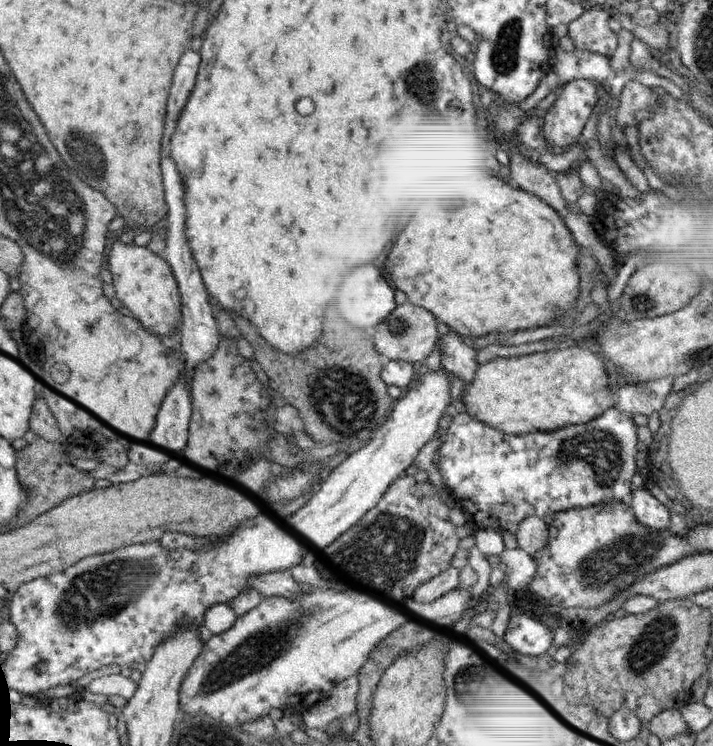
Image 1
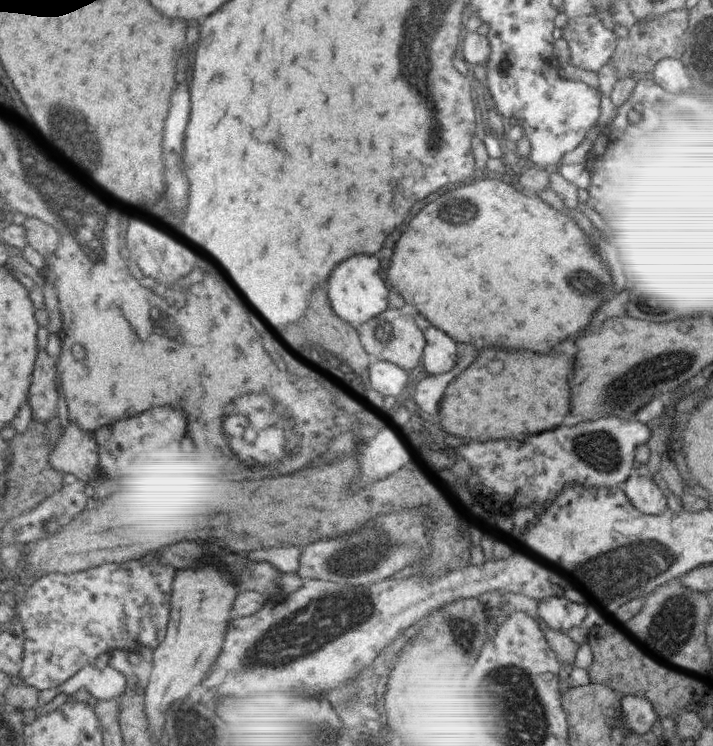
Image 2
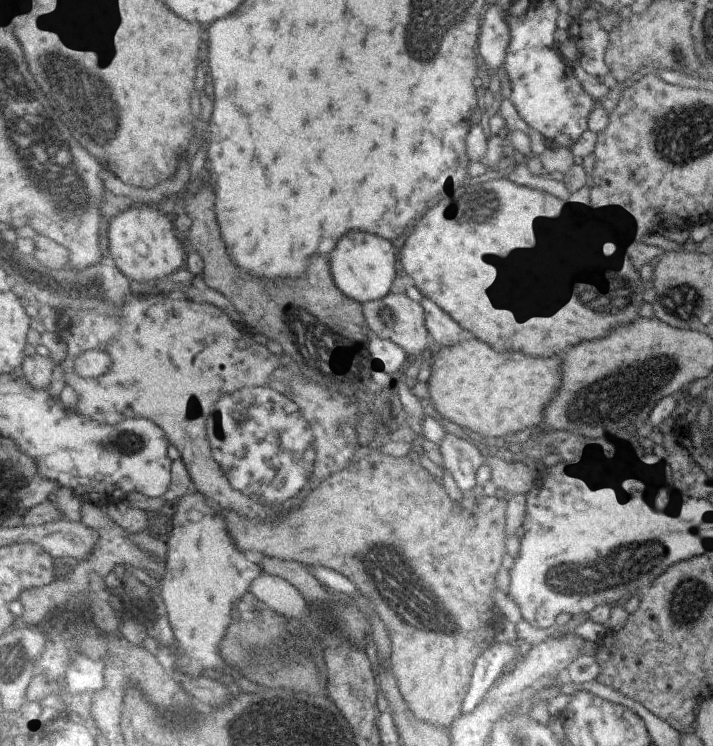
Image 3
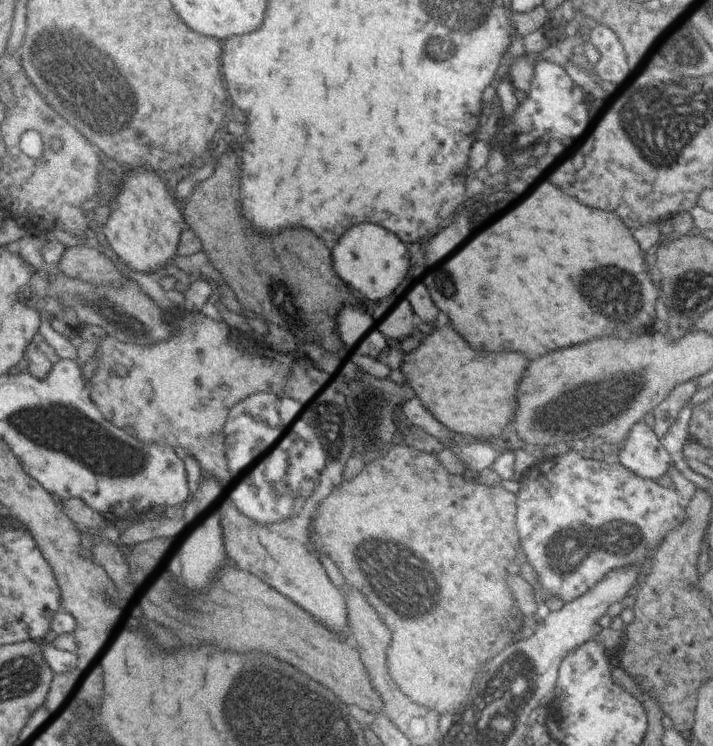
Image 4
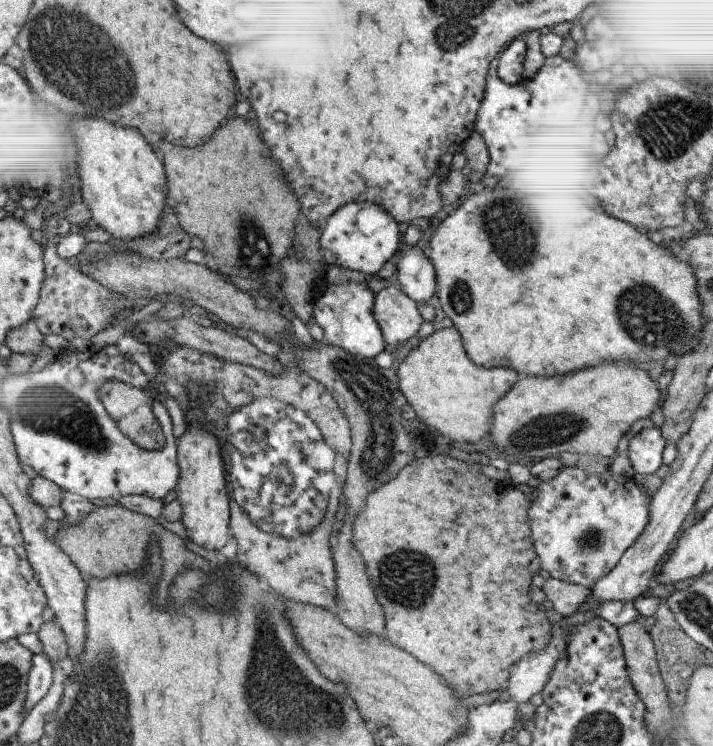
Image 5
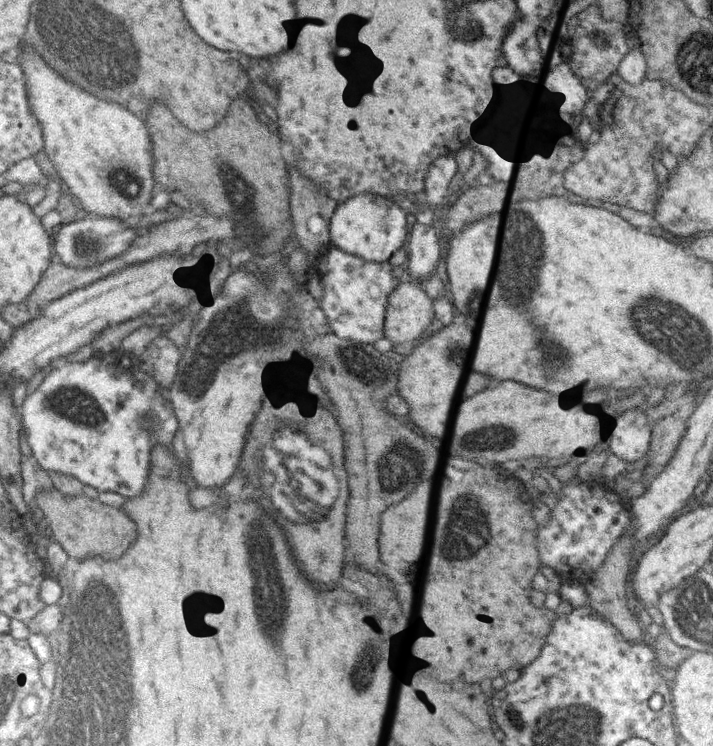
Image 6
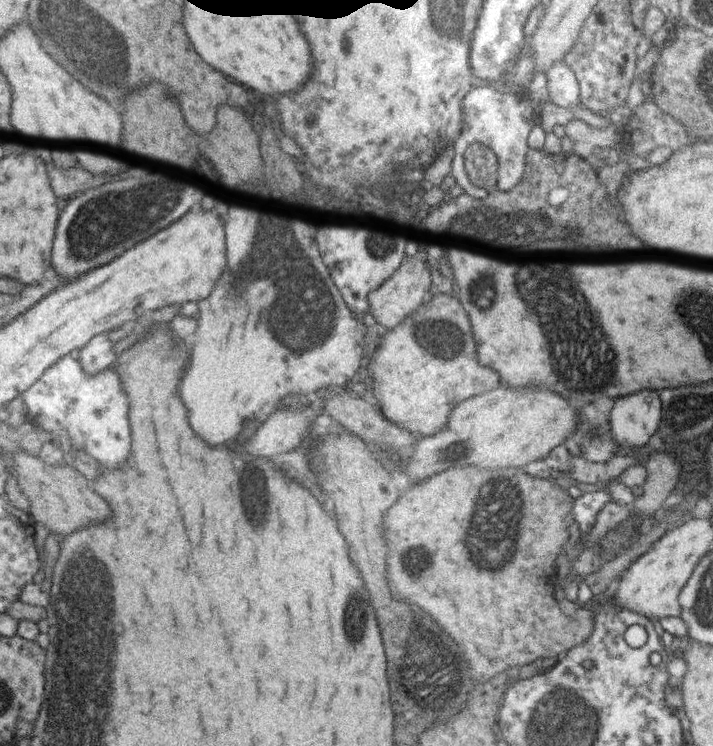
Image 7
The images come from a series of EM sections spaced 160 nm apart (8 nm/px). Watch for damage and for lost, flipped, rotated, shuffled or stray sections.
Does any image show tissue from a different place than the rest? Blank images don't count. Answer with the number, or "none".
none

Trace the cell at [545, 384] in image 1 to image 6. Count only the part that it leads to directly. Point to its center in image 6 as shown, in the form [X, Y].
[443, 380]

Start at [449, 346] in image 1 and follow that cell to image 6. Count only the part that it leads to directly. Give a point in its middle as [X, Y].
[423, 246]

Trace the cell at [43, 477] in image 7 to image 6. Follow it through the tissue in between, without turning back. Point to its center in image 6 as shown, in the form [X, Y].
[83, 528]

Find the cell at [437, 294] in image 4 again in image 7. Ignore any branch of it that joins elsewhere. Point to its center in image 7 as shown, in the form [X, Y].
[598, 295]

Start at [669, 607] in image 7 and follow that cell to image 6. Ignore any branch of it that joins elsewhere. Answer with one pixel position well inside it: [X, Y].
[684, 550]

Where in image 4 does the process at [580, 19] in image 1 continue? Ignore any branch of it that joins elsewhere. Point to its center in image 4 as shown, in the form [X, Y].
[611, 66]

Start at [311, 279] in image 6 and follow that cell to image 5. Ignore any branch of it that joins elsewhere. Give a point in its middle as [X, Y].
[344, 311]

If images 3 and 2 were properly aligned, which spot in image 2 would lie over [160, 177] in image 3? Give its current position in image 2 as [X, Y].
[148, 193]

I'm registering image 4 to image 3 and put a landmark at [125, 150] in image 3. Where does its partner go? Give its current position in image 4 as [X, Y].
[129, 154]

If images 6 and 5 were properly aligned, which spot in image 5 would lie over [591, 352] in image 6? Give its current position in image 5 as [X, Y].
[600, 354]

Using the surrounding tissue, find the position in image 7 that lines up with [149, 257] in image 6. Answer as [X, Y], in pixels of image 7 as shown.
[148, 238]

